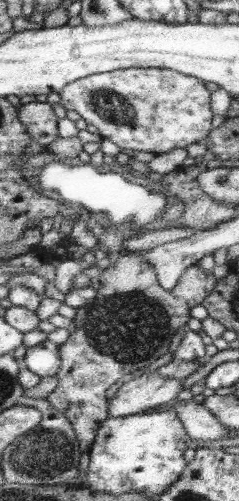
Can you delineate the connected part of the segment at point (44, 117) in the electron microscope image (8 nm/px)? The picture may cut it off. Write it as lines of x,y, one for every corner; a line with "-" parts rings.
29,102
19,107
20,118
27,125
29,133
41,145
49,145
60,138
57,115
53,105
41,102

